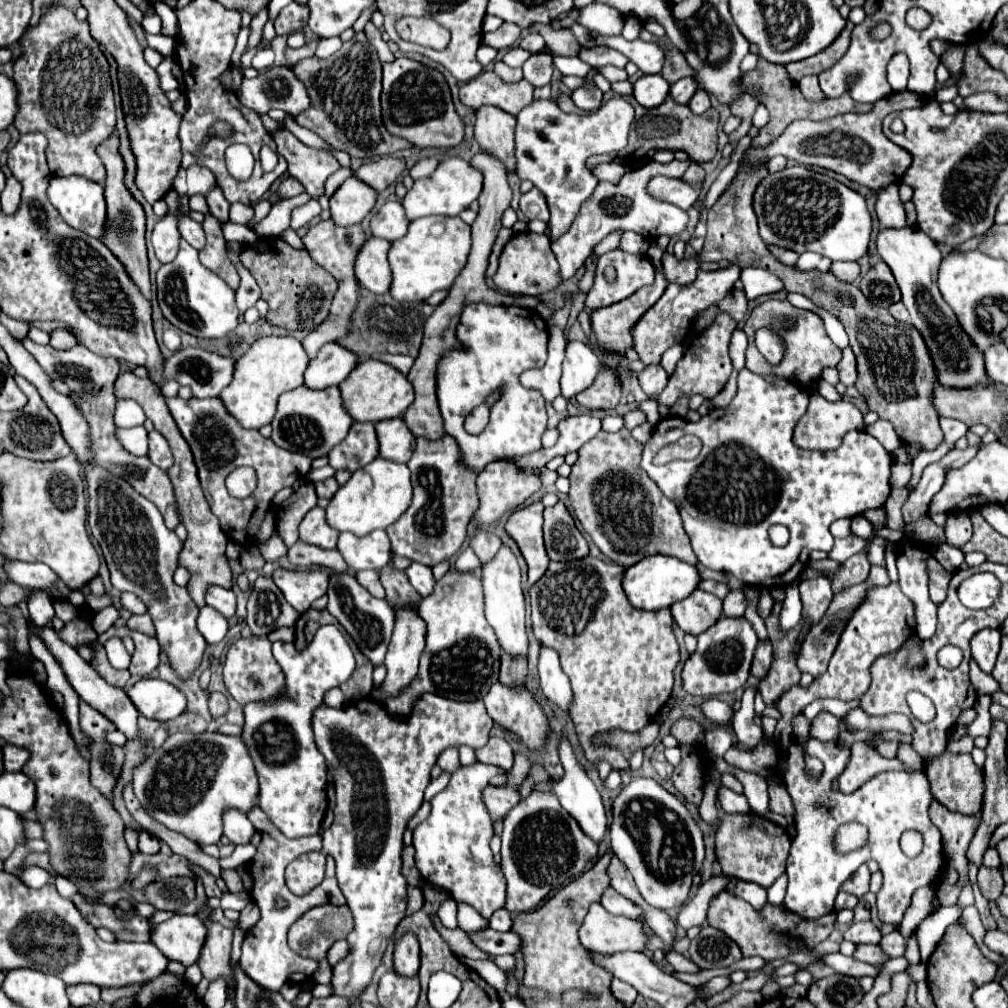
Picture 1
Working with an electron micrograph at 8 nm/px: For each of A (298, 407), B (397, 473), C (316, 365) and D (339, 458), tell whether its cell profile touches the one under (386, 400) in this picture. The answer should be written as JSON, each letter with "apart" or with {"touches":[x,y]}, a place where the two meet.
{"A":{"touches":[343,404]},"B":"apart","C":{"touches":[348,374]},"D":{"touches":[364,422]}}

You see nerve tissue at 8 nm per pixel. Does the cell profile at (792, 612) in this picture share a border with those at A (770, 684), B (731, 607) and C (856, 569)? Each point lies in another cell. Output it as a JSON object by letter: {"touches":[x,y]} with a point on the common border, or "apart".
{"A":{"touches":[778,622]},"B":"apart","C":"apart"}

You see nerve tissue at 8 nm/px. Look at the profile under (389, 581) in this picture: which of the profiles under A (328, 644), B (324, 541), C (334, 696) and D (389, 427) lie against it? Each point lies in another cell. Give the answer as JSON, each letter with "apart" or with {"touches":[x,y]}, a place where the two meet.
{"A":"apart","B":"apart","C":"apart","D":"apart"}

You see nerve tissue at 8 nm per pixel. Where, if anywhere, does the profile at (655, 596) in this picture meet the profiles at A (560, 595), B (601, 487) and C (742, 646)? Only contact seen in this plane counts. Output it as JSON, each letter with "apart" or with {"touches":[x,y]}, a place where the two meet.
{"A":{"touches":[628,600]},"B":{"touches":[664,555]},"C":"apart"}

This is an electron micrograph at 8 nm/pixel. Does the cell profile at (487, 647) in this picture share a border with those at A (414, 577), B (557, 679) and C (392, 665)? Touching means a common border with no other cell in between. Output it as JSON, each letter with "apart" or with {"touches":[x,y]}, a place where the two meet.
{"A":{"touches":[430,592]},"B":"apart","C":{"touches":[425,627]}}

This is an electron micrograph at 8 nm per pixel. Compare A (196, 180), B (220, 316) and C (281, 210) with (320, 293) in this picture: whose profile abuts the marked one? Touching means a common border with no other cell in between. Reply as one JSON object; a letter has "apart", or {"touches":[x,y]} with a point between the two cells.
{"A":"apart","B":"apart","C":{"touches":[270,235]}}

